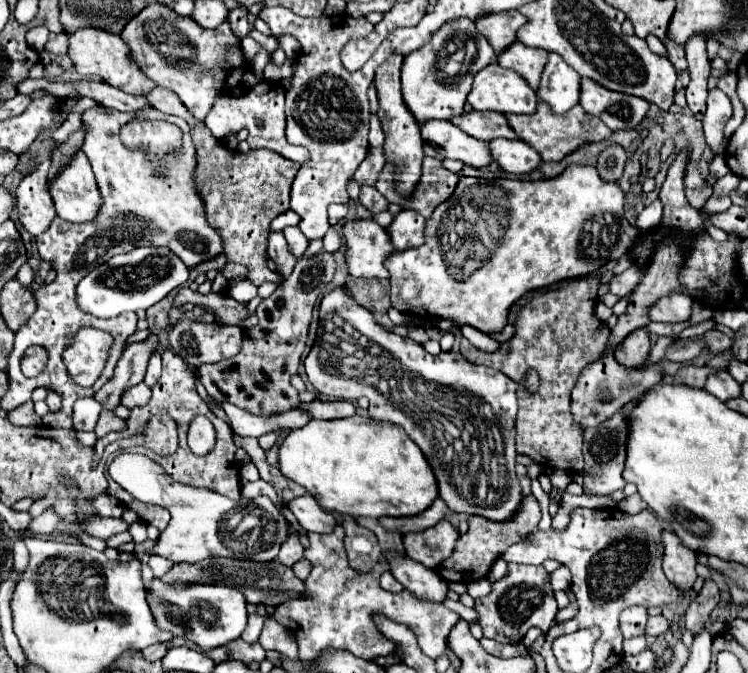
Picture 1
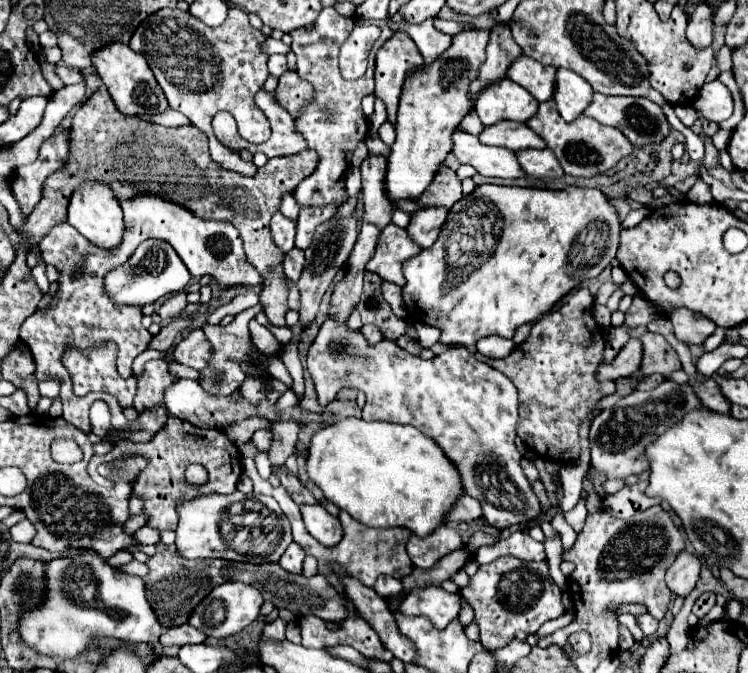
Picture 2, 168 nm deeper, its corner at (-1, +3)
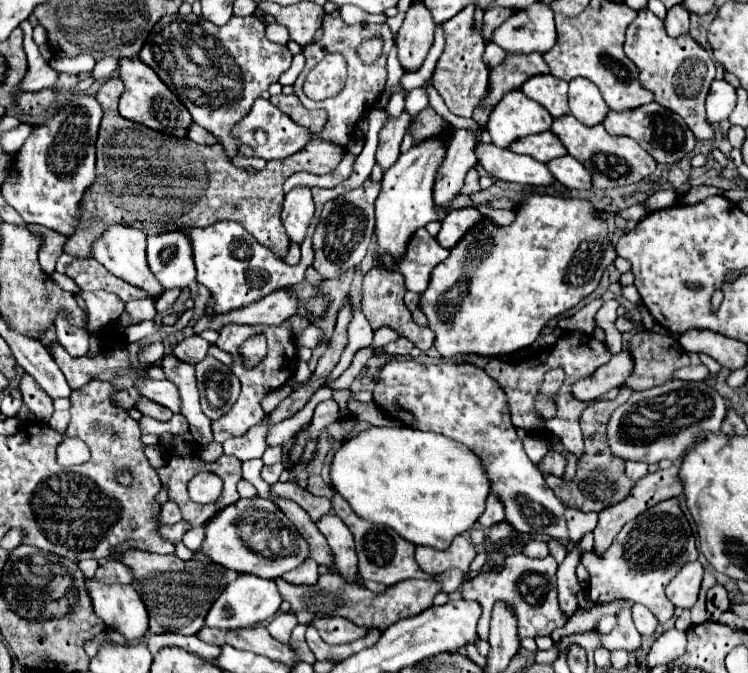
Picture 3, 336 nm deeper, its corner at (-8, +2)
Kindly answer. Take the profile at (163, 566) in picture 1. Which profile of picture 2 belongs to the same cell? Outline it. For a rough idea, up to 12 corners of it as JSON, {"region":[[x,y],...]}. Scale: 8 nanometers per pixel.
{"region":[[136,560],[128,564],[116,566],[118,570],[130,576],[144,576],[148,574],[148,566]]}

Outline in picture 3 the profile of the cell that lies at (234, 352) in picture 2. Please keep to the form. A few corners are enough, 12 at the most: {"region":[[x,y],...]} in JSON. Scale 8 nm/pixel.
{"region":[[213,355],[197,363],[201,409],[225,415],[241,389]]}

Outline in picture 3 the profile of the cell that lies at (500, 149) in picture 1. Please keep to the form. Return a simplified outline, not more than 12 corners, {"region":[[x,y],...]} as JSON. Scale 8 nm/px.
{"region":[[571,155],[545,165],[567,189],[589,189],[589,173]]}

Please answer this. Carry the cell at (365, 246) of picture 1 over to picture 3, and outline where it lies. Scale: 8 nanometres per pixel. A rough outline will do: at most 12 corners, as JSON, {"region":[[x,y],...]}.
{"region":[[427,229],[411,235],[397,269],[405,287],[425,291],[449,251]]}

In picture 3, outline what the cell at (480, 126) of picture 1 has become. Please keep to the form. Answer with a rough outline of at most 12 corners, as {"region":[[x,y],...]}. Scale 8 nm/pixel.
{"region":[[551,131],[521,137],[513,153],[547,163],[563,157],[565,147]]}

